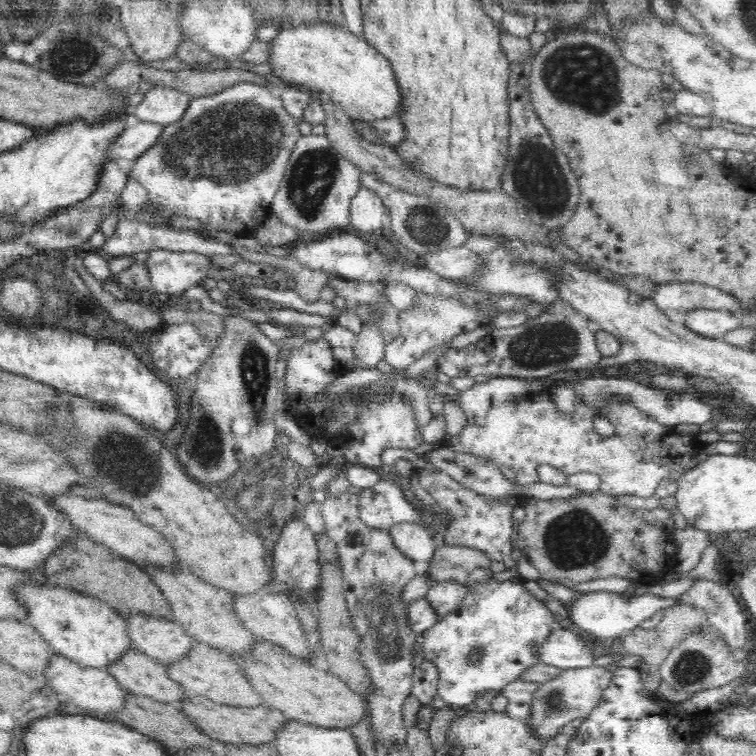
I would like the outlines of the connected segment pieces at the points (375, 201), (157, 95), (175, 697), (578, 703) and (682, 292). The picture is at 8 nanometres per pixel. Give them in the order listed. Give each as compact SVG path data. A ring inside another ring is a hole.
M361 187L358 194L354 196L349 211L351 214L350 228L358 232L370 232L370 230L382 228L384 202L372 190Z
M156 86L146 93L143 101L131 110L131 114L142 121L168 126L185 116L192 99L178 90Z
M128 649L118 660L108 664L106 670L126 692L134 695L176 706L188 695L168 677L168 668L164 664L138 649Z
M592 666L562 669L560 678L544 682L533 692L527 724L541 741L545 741L545 744L551 743L565 724L576 718L586 719L590 711L600 702L605 688L610 684L612 684L612 673L604 668Z
M679 282L655 286L651 299L660 310L687 312L692 309L720 309L742 312L743 306L732 295L700 283Z

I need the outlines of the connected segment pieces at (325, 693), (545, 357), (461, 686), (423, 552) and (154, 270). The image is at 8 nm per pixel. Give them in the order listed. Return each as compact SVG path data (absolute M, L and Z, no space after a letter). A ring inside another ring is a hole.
M256 642L254 652L248 653L248 656L236 655L235 658L262 700L283 712L290 720L324 728L346 729L358 724L370 712L366 699L356 694L340 678L319 670L313 662L298 659L278 644Z
M566 301L550 304L541 315L528 318L525 323L516 326L504 324L504 327L494 328L476 344L449 349L438 357L435 369L440 368L440 372L450 378L489 376L539 379L560 370L581 372L600 363L602 358L596 345L595 333L588 329L588 322Z
M512 578L509 581L485 579L468 585L469 594L464 598L460 607L441 618L432 628L415 636L413 654L423 654L422 660L431 660L439 670L438 693L448 706L466 706L476 700L480 693L488 692L492 698L512 682L520 680L528 668L539 662L537 648L547 639L556 628L558 622L543 602L536 598L524 587L522 580ZM479 650L479 659L472 663L470 656Z
M398 523L388 529L396 548L413 562L428 564L436 552L429 529L414 523Z
M154 248L149 251L145 263L151 278L151 290L179 297L182 292L207 278L210 260L200 253L176 253Z

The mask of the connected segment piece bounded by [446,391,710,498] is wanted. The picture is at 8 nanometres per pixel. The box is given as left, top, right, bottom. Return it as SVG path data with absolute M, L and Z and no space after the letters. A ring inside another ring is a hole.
M549 391L528 392L514 401L498 404L486 416L486 422L482 426L468 424L459 435L448 438L446 443L456 452L491 458L508 480L520 486L538 482L536 468L540 464L548 464L560 469L565 475L580 472L600 475L600 491L604 495L627 494L644 498L654 497L656 487L664 482L664 479L671 478L677 481L686 471L698 466L710 456L693 435L678 435L674 428L656 422L651 416L646 416L625 400L610 396L610 402L600 408L576 402L572 412L563 413L556 409L553 395ZM596 414L607 416L610 424L616 427L611 436L602 436L596 431L594 428Z

